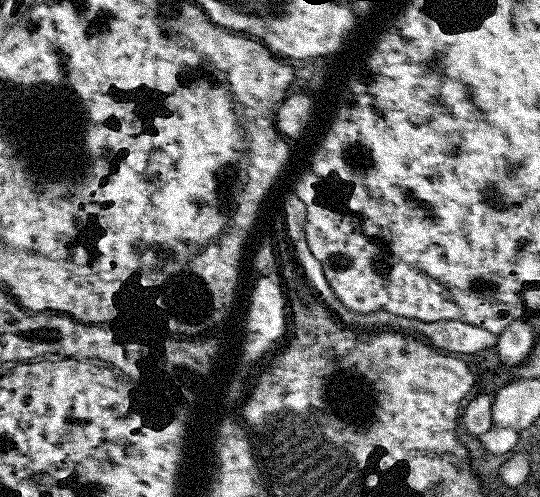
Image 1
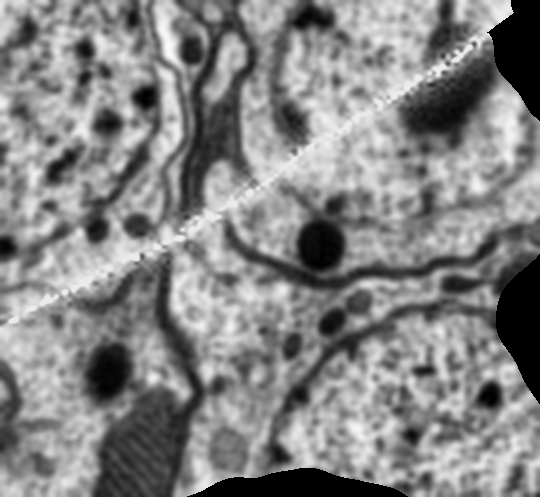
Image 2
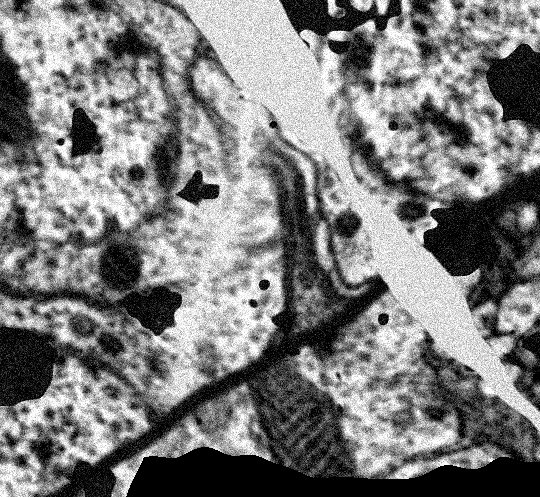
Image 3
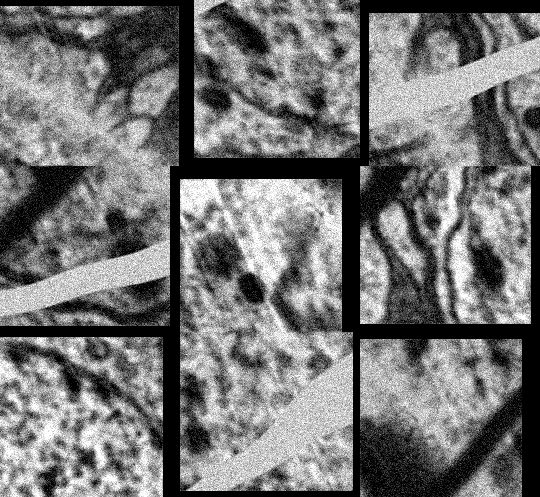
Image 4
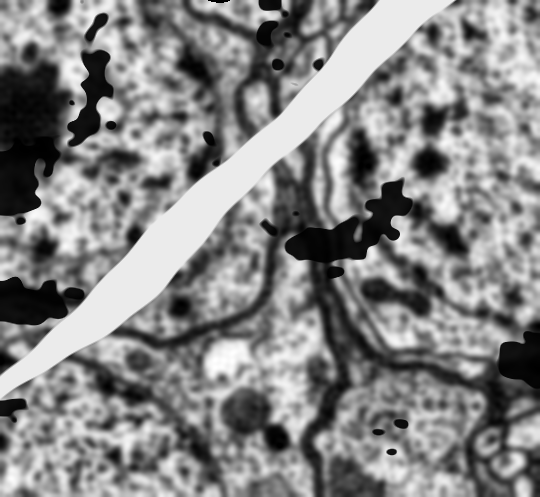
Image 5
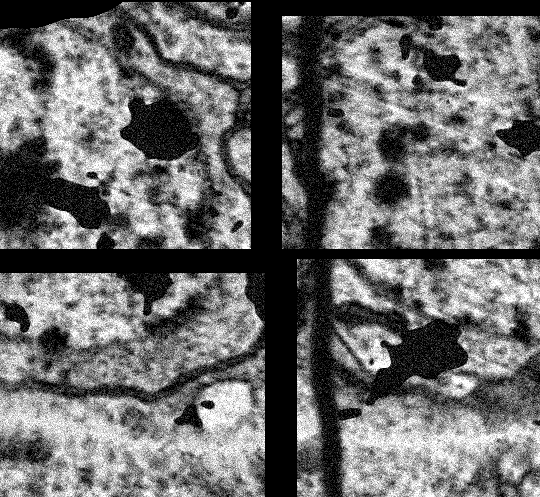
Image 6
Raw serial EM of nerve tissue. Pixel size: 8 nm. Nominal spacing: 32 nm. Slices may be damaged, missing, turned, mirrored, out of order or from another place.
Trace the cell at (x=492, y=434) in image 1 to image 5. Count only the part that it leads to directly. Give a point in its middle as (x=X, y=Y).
(x=506, y=465)

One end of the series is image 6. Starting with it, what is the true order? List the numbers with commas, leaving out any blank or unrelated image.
6, 5, 4, 3, 2, 1

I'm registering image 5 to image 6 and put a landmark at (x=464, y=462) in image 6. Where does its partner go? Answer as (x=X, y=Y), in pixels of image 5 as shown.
(x=438, y=441)

